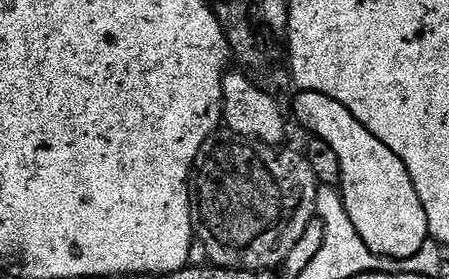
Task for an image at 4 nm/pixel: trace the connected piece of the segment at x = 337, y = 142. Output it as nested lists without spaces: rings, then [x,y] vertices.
[[[299,91],[294,96],[295,119],[314,138],[325,141],[333,153],[337,153],[337,161],[341,161],[341,194],[345,213],[353,221],[362,241],[373,254],[385,258],[401,259],[413,257],[421,245],[429,240],[427,222],[425,221],[425,205],[421,205],[421,197],[417,197],[417,189],[413,189],[413,181],[409,177],[409,169],[389,149],[389,145],[381,145],[341,101],[333,101],[333,97],[325,97],[325,93]]]

